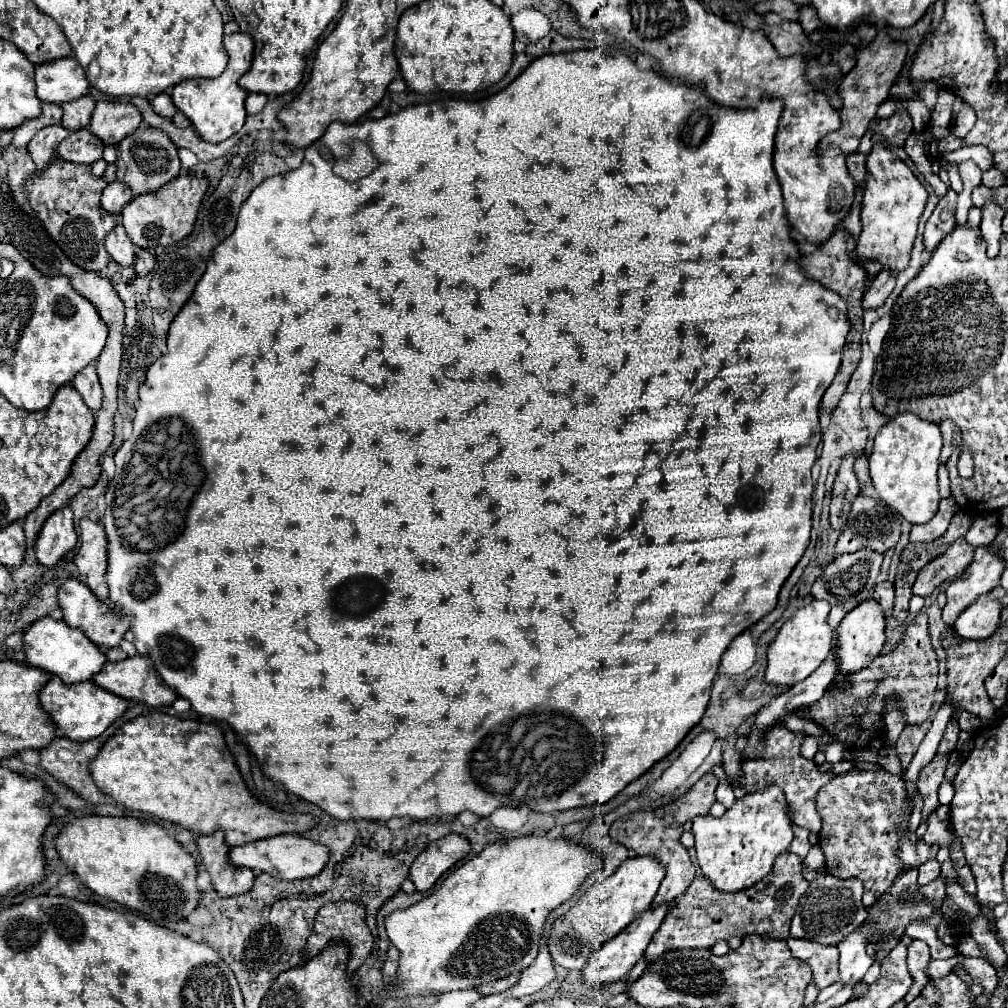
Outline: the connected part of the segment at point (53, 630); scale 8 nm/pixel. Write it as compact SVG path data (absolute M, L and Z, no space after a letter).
M44 616L36 620L22 636L24 642L24 654L26 654L26 664L40 668L52 676L58 676L66 684L74 682L84 682L90 680L96 672L106 662L106 656L98 650L96 644L92 644L82 630L68 628L62 620L54 620L50 616Z

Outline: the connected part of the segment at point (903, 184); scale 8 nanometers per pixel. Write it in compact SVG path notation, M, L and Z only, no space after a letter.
M874 144L866 158L866 186L862 202L862 232L856 242L856 256L882 264L888 272L902 272L908 266L918 222L924 212L928 192L912 170L884 144Z

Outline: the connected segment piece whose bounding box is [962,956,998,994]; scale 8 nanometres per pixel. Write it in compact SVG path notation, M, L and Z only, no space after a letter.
M966 956L966 958L962 958L962 968L970 976L974 976L974 980L980 980L980 986L982 986L984 994L994 992L994 988L998 984L998 976L996 976L996 970L990 962L986 962L984 958Z

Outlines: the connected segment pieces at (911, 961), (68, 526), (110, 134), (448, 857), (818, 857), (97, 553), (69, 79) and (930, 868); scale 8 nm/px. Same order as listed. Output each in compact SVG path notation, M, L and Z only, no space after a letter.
M912 940L912 944L908 946L908 970L914 978L914 986L904 996L904 1002L912 1002L922 992L922 988L928 984L928 974L926 974L928 962L930 962L928 944L922 940Z
M70 506L54 512L50 520L42 526L42 532L38 534L34 552L40 564L54 566L68 550L72 550L78 542L74 522L72 522L72 510Z
M100 100L96 102L94 116L90 118L90 132L104 144L118 144L124 136L132 134L142 122L142 114L130 102Z
M448 834L436 842L432 842L412 864L410 880L416 890L426 892L434 886L434 882L448 872L454 864L458 864L470 852L470 842L460 834Z
M812 846L808 856L804 858L804 868L806 870L822 870L824 868L824 856L818 846Z
M88 518L80 520L80 546L74 554L74 564L80 572L80 580L96 594L96 598L108 604L106 584L106 534L98 522Z
M68 56L54 64L40 64L36 70L36 92L42 102L66 102L88 94L88 80L76 58Z
M928 860L928 862L924 862L924 864L918 868L918 884L920 884L920 886L922 886L922 884L928 884L928 882L932 882L938 874L940 874L940 864L938 864L938 860Z

